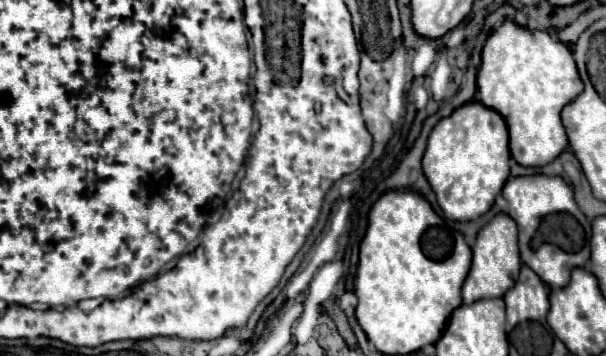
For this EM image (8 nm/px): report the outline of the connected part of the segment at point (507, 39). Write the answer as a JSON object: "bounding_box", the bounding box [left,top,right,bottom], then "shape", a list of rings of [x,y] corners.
{"bounding_box":[478,20,582,166],"shape":[[[506,20],[488,36],[478,70],[478,100],[504,118],[510,132],[510,152],[520,166],[546,166],[568,148],[560,110],[582,90],[572,50],[548,32],[520,28]]]}

